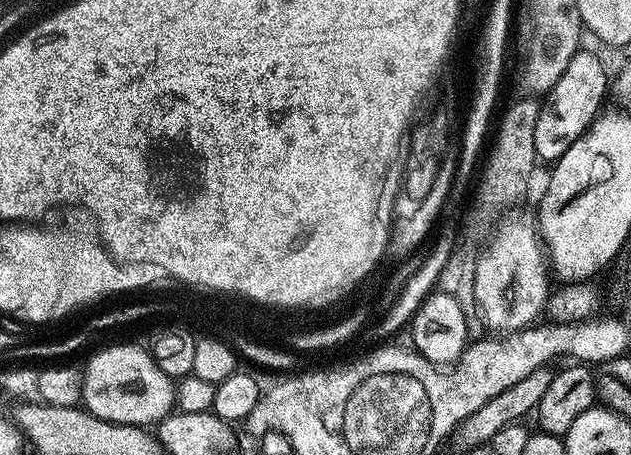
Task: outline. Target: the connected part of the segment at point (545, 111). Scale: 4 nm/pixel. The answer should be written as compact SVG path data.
M580 51L569 59L565 75L542 98L534 132L534 146L540 162L554 163L559 160L579 137L590 129L595 118L600 116L603 100L609 97L609 73L603 61L595 53Z

